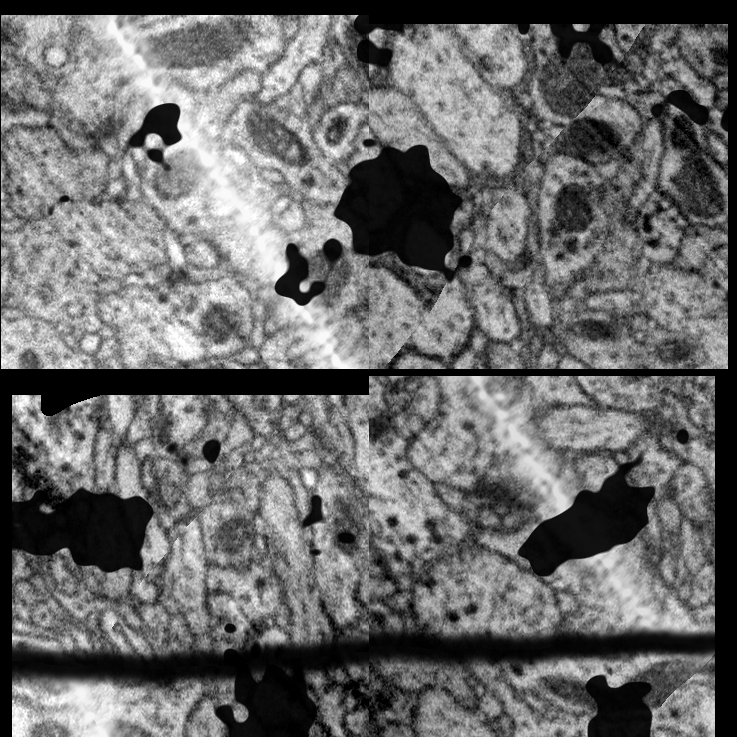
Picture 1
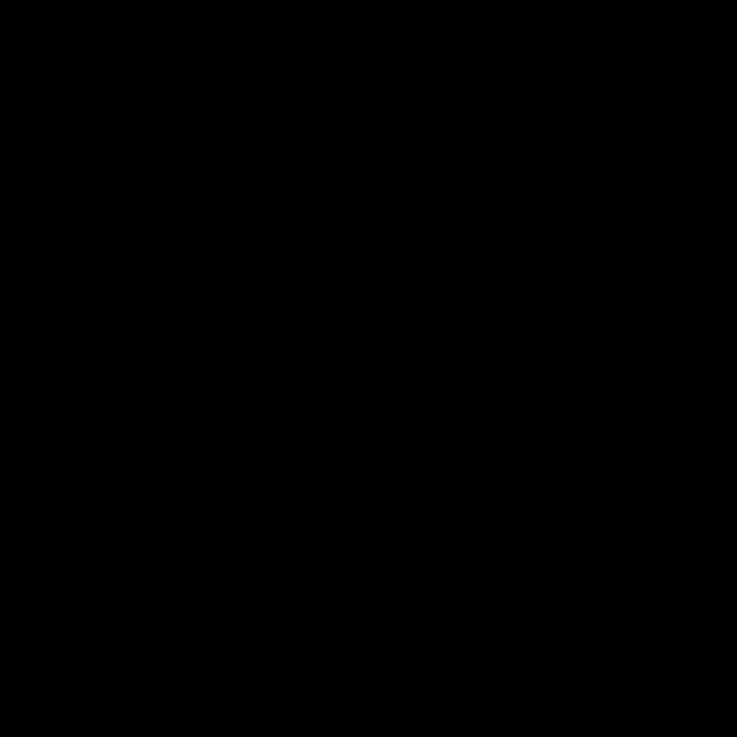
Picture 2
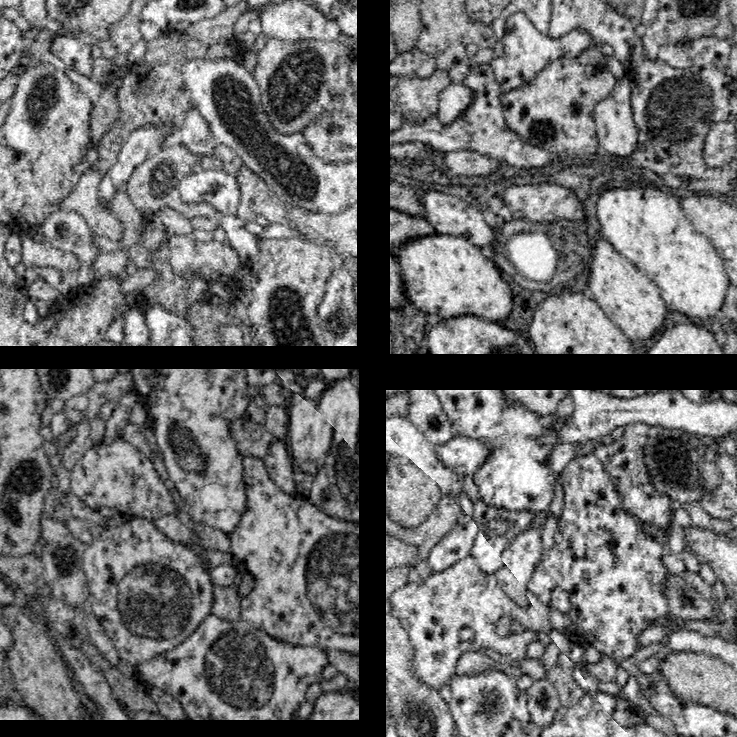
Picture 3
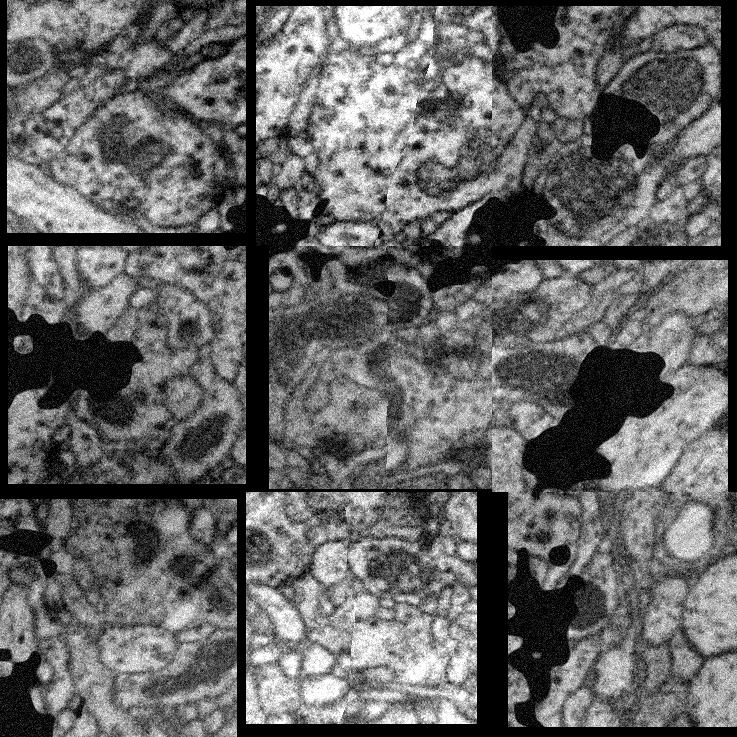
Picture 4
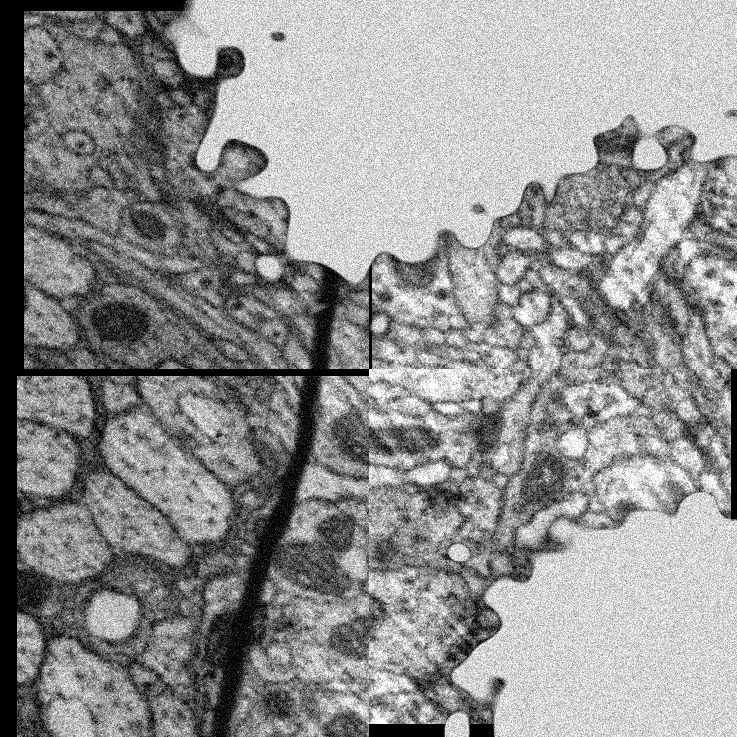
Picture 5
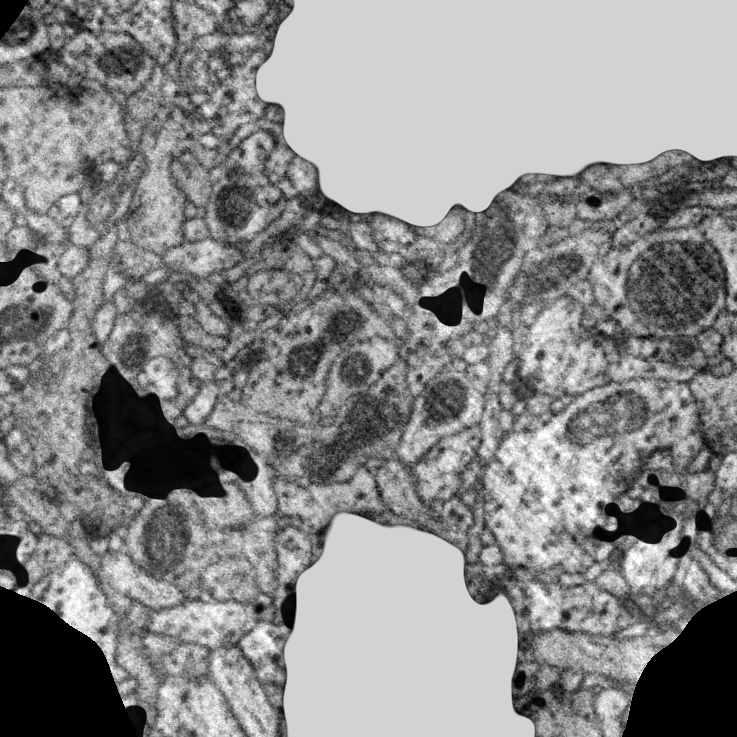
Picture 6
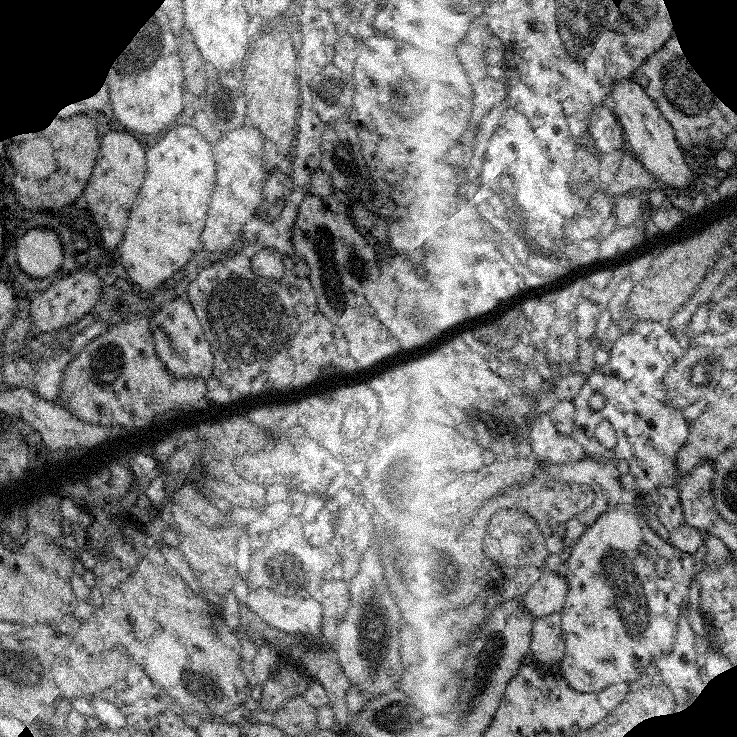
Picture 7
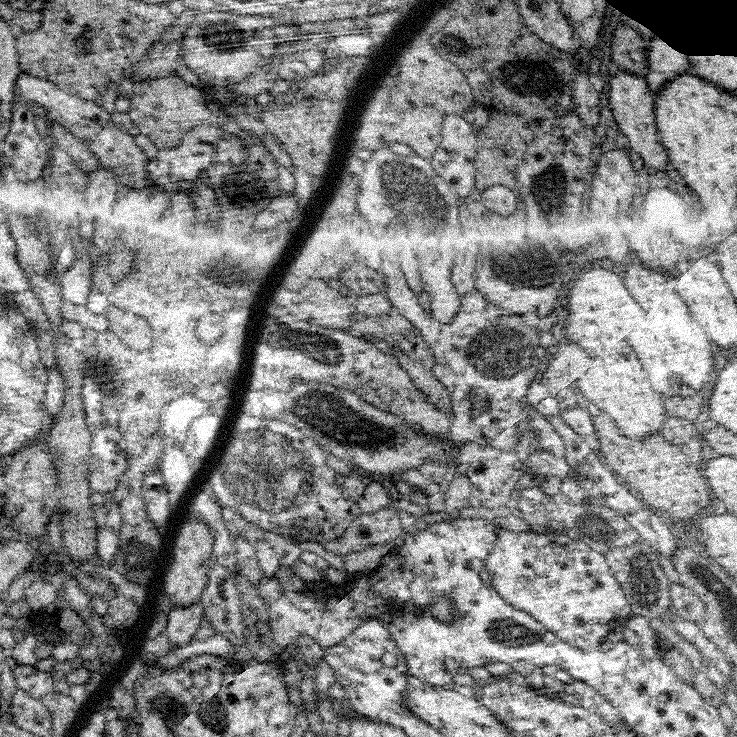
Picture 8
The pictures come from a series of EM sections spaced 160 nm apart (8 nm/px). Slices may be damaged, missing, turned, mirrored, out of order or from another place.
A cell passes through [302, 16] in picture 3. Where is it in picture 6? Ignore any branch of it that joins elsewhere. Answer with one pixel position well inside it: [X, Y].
[122, 574]

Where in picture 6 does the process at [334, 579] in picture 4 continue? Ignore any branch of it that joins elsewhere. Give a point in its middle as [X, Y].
[199, 259]

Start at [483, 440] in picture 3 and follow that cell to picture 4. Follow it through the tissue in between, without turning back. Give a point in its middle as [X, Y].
[96, 265]

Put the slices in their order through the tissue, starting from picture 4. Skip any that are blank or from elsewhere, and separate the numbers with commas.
4, 6, 3, 7, 1, 8, 5

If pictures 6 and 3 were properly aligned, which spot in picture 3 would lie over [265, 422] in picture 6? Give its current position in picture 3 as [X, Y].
[301, 225]

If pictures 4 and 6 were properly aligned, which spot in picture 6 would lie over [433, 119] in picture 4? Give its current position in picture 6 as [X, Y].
[625, 475]

